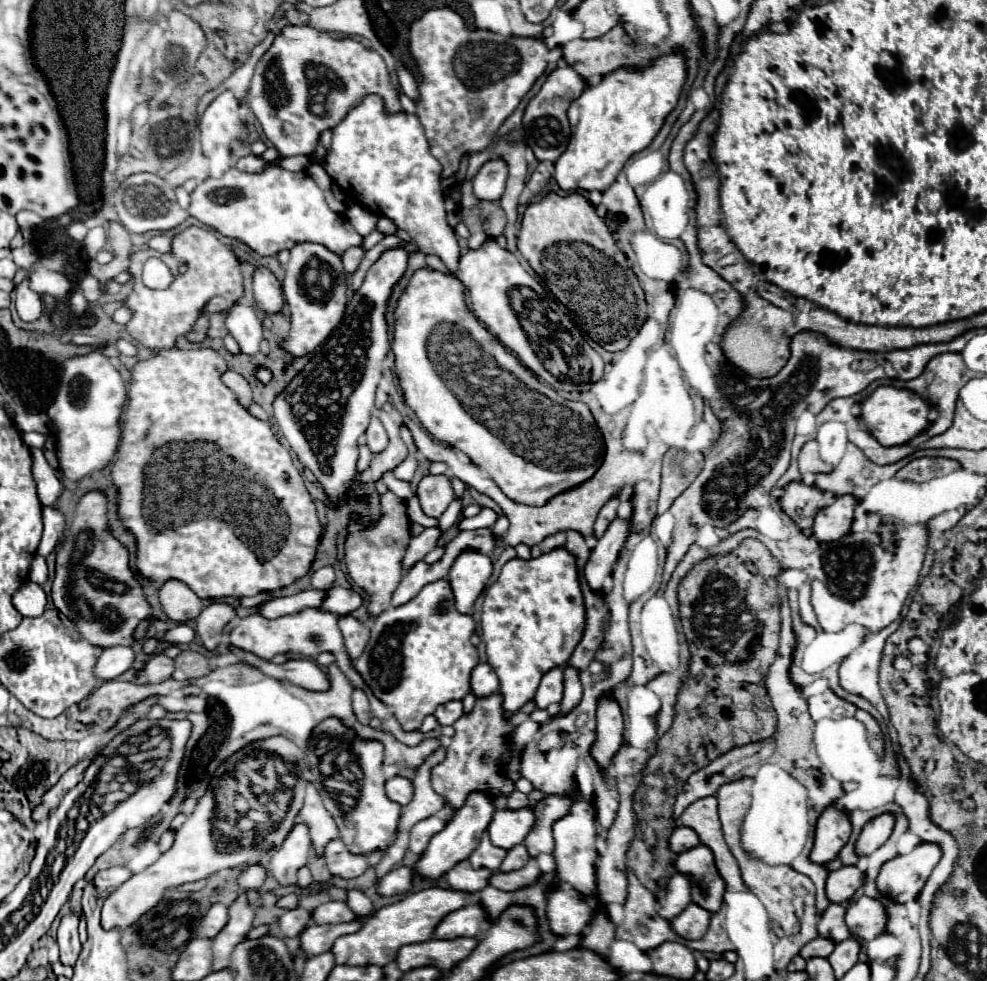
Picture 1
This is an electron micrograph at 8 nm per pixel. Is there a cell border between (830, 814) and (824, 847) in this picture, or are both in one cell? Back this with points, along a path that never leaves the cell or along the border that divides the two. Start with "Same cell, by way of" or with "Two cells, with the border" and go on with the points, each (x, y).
Same cell, by way of (832, 831)

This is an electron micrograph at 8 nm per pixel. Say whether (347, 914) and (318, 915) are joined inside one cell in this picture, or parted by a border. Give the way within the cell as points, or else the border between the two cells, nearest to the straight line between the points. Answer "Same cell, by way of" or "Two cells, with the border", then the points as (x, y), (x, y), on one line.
Same cell, by way of (333, 912)

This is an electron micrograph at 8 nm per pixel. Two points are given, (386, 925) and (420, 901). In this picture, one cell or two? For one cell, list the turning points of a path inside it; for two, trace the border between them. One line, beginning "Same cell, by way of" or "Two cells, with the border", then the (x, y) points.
Same cell, by way of (400, 908)

